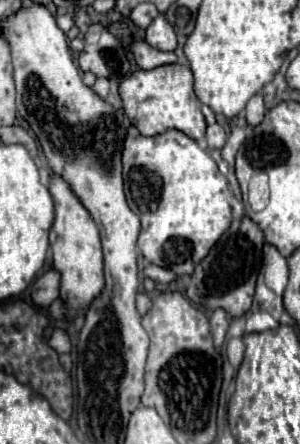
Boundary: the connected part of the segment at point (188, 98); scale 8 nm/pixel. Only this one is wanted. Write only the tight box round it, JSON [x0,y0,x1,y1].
[120,63,206,141]

